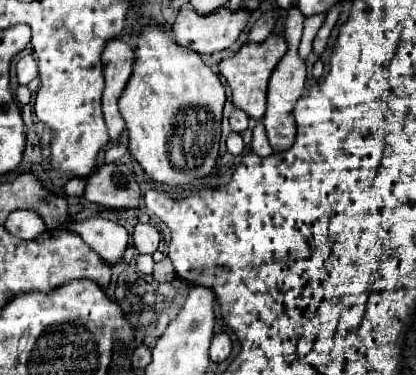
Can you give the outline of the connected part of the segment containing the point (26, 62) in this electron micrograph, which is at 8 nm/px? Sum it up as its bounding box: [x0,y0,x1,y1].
[16,55,38,85]

